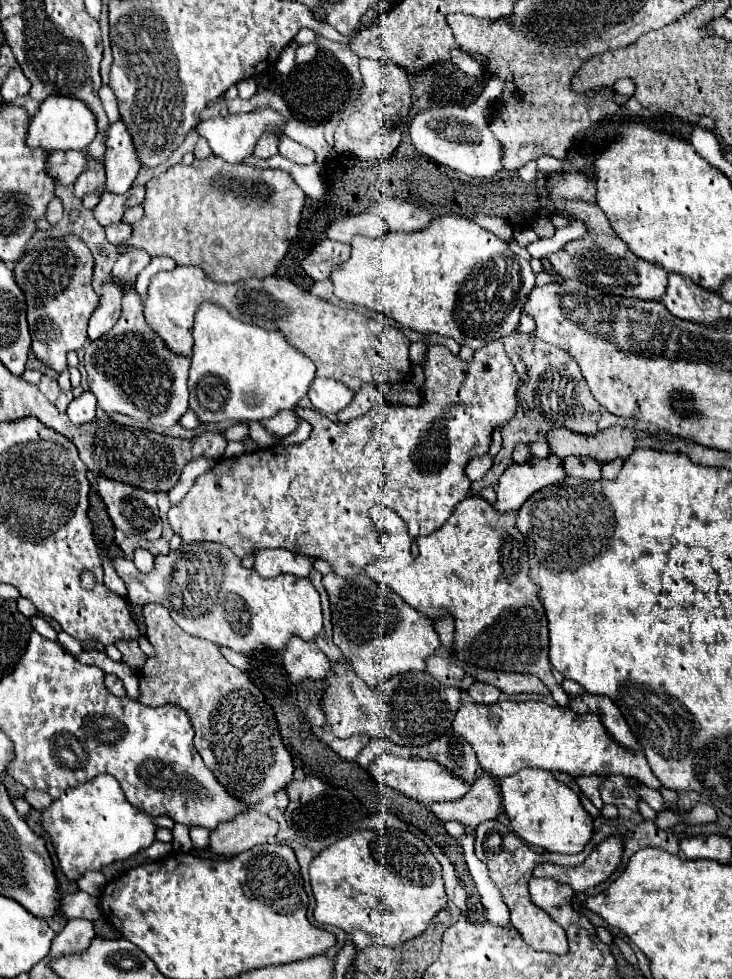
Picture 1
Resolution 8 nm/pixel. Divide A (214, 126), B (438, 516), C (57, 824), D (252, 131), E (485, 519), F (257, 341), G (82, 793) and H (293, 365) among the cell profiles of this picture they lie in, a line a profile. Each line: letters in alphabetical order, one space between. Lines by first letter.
A D
B
C G
E
F H

